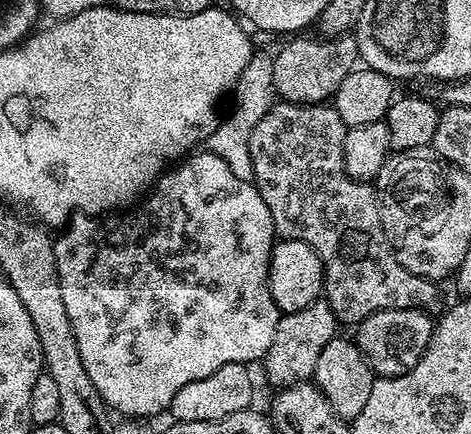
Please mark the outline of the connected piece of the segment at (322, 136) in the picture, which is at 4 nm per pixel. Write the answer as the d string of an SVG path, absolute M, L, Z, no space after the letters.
M276 102L269 110L269 114L265 114L265 118L261 118L261 122L257 122L257 126L253 126L253 134L249 138L249 150L253 158L253 174L255 175L254 186L261 194L261 198L265 198L265 206L269 206L269 214L275 223L276 233L284 240L305 241L321 258L321 262L323 263L323 290L325 299L340 325L351 324L351 326L357 326L380 308L430 309L430 304L439 296L438 290L435 289L438 288L436 281L427 280L423 276L413 274L409 270L405 270L405 266L401 266L401 262L397 262L395 249L392 248L391 242L387 238L387 231L383 229L383 219L379 213L378 191L368 181L355 180L347 173L347 167L343 161L343 147L345 146L348 127L346 122L341 118L341 114L337 114L337 110L330 103L289 104L286 102Z

